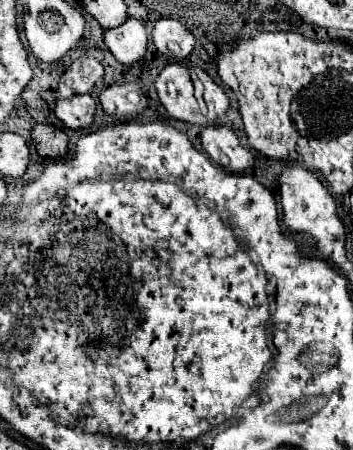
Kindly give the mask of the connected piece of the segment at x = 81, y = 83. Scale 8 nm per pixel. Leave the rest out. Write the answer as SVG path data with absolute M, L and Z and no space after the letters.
M77 58L63 74L57 98L73 98L75 94L91 94L99 80L103 80L103 66L95 58Z

